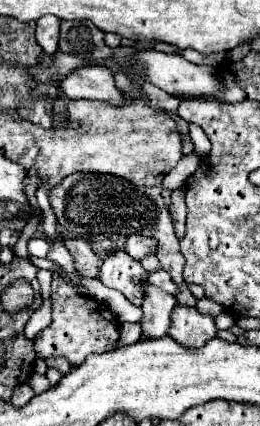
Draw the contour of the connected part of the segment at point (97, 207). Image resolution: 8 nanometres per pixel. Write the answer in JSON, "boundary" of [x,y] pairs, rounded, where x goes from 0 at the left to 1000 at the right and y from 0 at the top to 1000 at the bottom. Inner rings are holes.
{"boundary":[[[304,401],[304,406],[258,411],[227,434],[212,434],[188,453],[188,472],[219,505],[227,528],[242,528],[281,552],[335,556],[358,547],[442,547],[442,552],[488,556],[504,547],[535,547],[535,552],[596,556],[612,566],[604,608],[619,613],[627,631],[673,655],[673,664],[688,674],[681,707],[696,716],[742,721],[758,711],[758,702],[712,674],[712,660],[696,646],[712,613],[704,613],[704,599],[688,594],[688,561],[665,538],[658,500],[627,481],[619,448],[627,448],[627,439],[565,439],[565,444],[519,439],[450,411],[312,406]]]}

